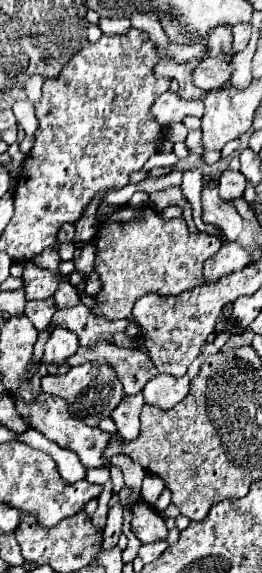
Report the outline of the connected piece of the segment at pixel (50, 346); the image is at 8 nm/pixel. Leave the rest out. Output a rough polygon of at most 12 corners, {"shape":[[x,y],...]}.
{"shape":[[55,328],[45,344],[43,364],[61,366],[77,352],[71,330]]}

